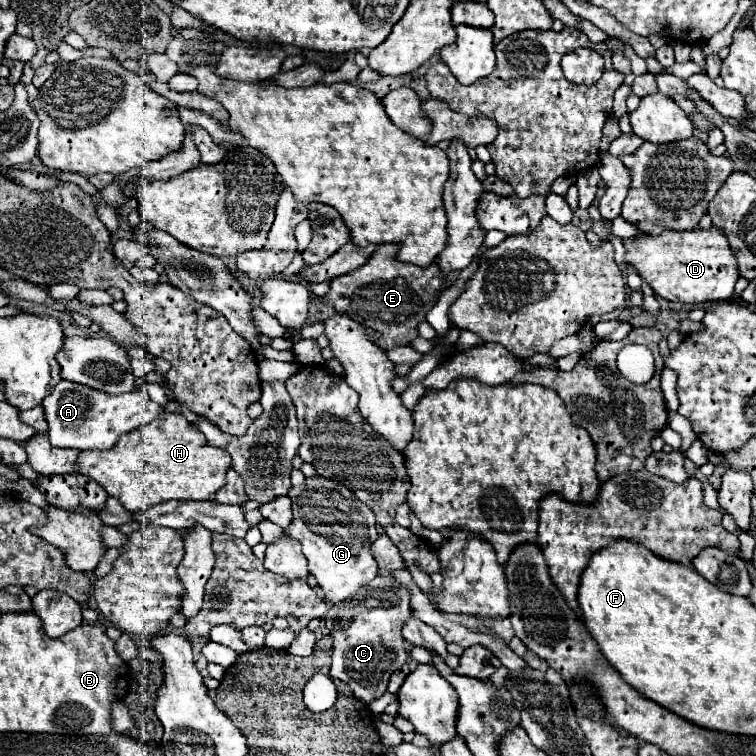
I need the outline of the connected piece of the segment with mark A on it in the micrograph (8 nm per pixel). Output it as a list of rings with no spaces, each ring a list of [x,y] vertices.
[[[64,379],[50,391],[50,395],[44,397],[42,407],[46,411],[50,443],[54,447],[78,449],[78,451],[110,449],[116,445],[120,435],[164,417],[164,409],[148,397],[146,389],[134,389],[130,393],[110,395]]]

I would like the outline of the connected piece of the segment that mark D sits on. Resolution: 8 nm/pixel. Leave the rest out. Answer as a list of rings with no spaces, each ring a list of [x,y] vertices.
[[[720,227],[688,229],[688,231],[664,231],[662,235],[640,235],[638,239],[626,239],[626,261],[632,263],[642,279],[654,289],[656,295],[680,301],[680,303],[706,303],[722,301],[734,295],[734,285],[740,277],[734,251],[728,245],[728,237]]]

